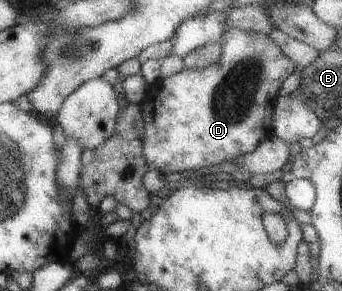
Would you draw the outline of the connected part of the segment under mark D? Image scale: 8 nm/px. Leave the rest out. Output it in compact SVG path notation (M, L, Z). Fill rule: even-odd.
M231 28L219 38L220 54L217 62L203 68L186 68L161 79L161 86L144 105L144 123L141 152L147 166L162 174L199 170L219 162L233 162L237 156L251 152L265 138L272 135L271 117L274 100L281 82L296 66L281 52L267 34Z

